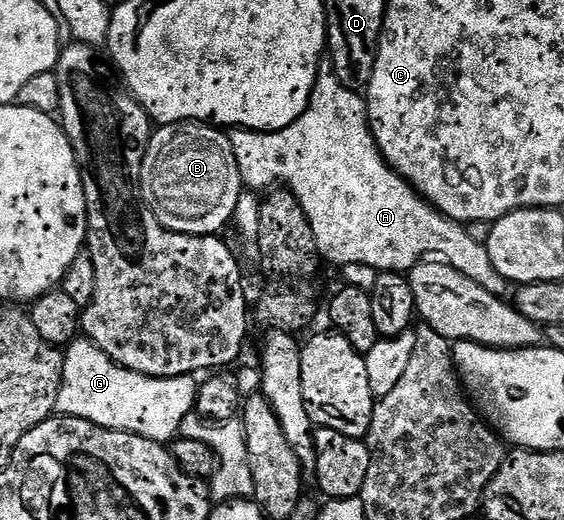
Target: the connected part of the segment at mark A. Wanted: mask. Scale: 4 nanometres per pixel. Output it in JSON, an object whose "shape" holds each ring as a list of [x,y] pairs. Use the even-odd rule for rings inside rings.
{"shape":[[[323,63],[318,67],[318,78],[314,84],[314,90],[310,96],[310,102],[306,110],[300,115],[300,119],[296,119],[296,123],[292,123],[283,129],[273,131],[255,131],[252,129],[234,129],[229,134],[232,143],[232,151],[236,155],[236,163],[240,167],[240,175],[242,176],[242,184],[247,190],[261,191],[269,190],[271,187],[282,186],[289,189],[290,193],[296,197],[300,203],[300,207],[304,209],[304,215],[308,215],[308,223],[312,227],[312,235],[314,243],[318,247],[319,254],[323,258],[326,257],[334,265],[367,265],[373,271],[389,271],[391,273],[402,273],[408,271],[419,261],[423,259],[437,259],[439,261],[447,261],[452,267],[456,267],[456,271],[460,271],[460,275],[468,275],[468,279],[472,279],[472,283],[480,283],[480,287],[484,287],[484,291],[488,291],[494,297],[505,298],[511,292],[511,282],[505,281],[500,275],[500,271],[496,271],[496,267],[492,263],[492,259],[488,255],[485,244],[481,240],[477,241],[472,234],[469,233],[465,224],[457,221],[451,221],[450,218],[438,212],[433,205],[427,203],[423,198],[419,197],[393,169],[387,165],[382,153],[378,149],[378,145],[374,141],[374,136],[370,130],[370,120],[366,117],[366,98],[361,92],[344,87],[344,83],[340,83],[340,79],[334,74],[333,68],[329,64]]]}

